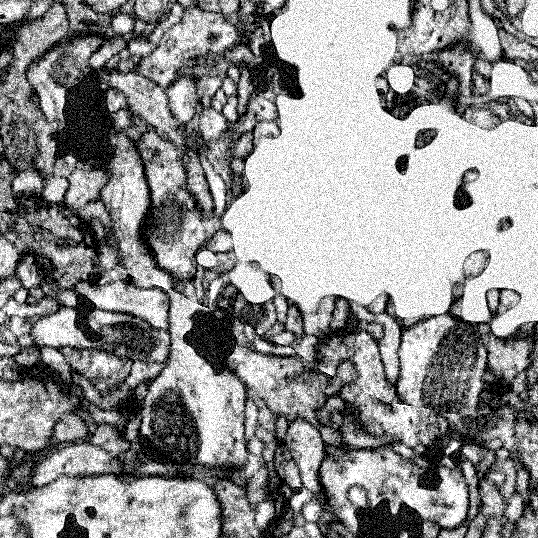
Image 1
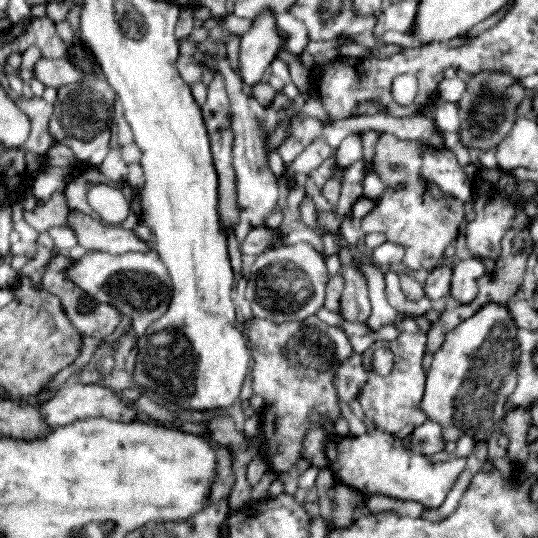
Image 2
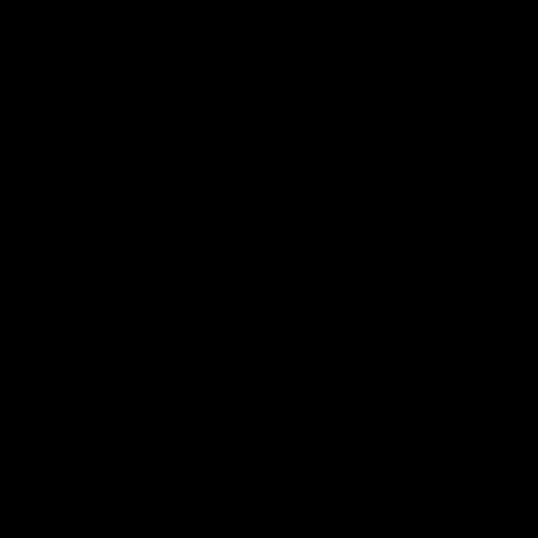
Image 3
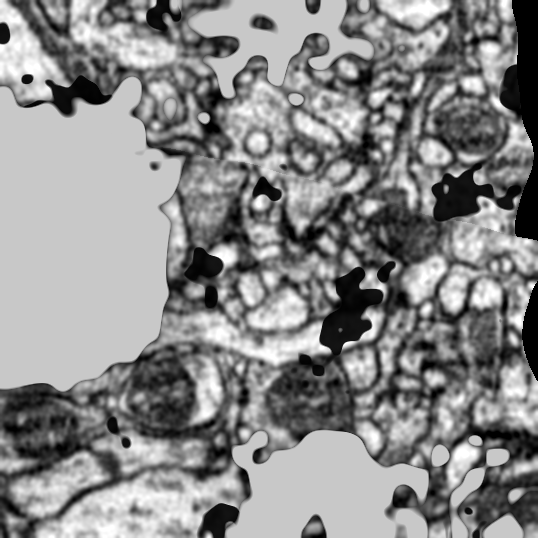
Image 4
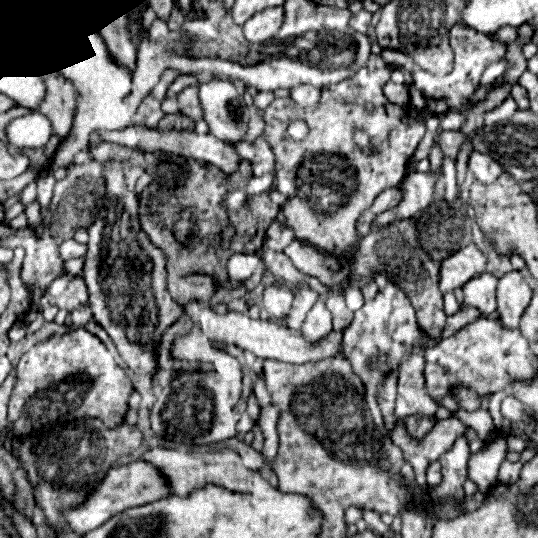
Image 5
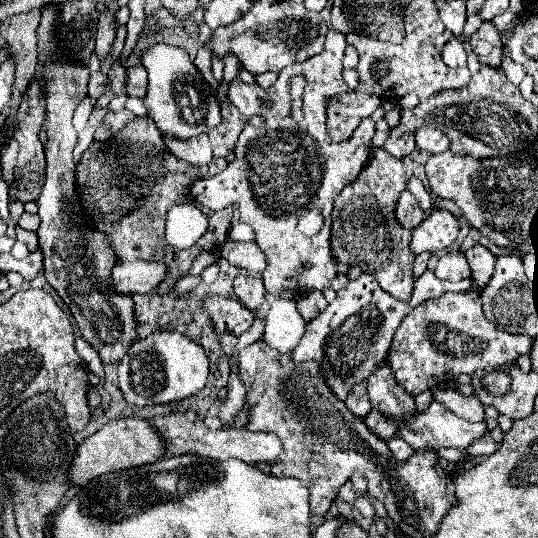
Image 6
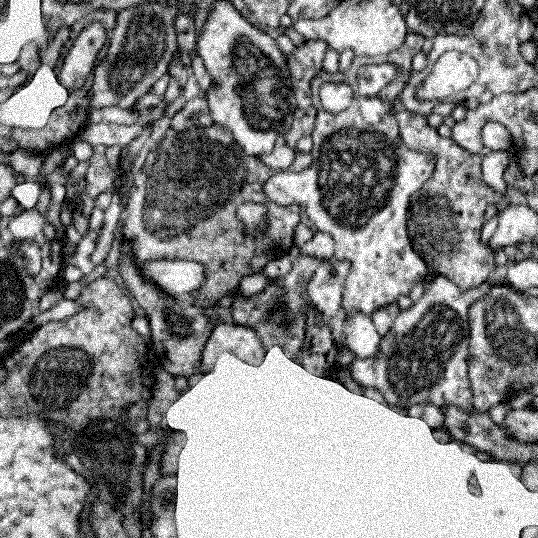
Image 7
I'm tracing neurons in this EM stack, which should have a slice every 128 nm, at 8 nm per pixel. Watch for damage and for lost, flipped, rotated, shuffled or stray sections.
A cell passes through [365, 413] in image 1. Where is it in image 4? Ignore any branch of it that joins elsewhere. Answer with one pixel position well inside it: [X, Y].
[402, 433]

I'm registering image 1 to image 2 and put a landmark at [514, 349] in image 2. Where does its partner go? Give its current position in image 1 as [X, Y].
[477, 342]

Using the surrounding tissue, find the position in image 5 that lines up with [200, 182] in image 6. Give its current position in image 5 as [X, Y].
[239, 195]

